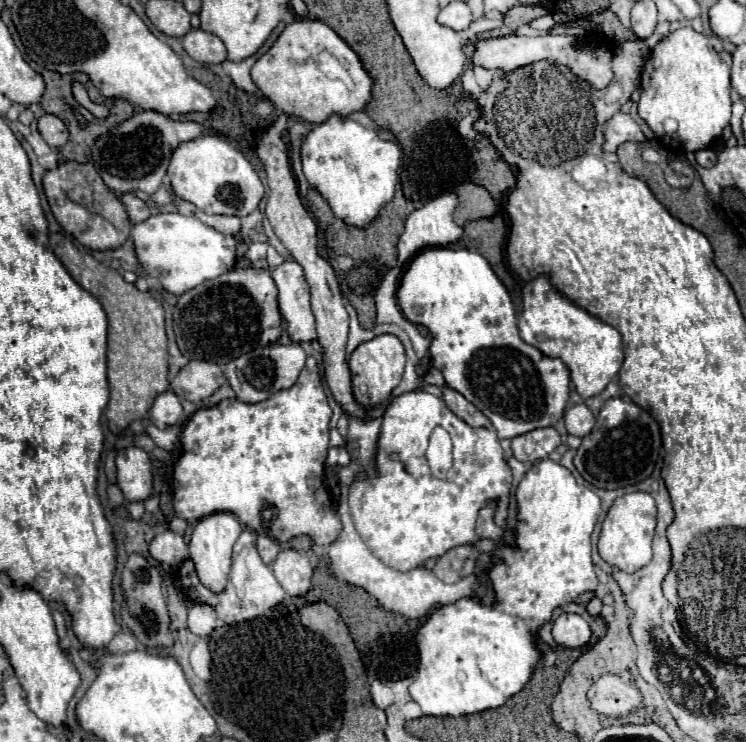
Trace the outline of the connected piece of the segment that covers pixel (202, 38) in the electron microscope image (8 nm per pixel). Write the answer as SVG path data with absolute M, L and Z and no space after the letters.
M200 28L190 30L182 38L182 46L192 60L202 64L222 64L226 60L226 46L222 40Z

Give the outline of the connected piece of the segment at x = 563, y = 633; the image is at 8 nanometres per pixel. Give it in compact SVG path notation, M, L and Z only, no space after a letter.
M560 614L552 622L552 636L564 648L580 648L588 644L592 632L580 614Z

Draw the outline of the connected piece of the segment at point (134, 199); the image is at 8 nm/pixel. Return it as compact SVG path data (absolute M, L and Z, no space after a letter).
M132 192L120 194L120 200L122 200L122 204L126 206L126 212L128 212L132 224L144 222L144 220L150 216L150 208L148 208L146 202L140 200L136 194L132 194Z

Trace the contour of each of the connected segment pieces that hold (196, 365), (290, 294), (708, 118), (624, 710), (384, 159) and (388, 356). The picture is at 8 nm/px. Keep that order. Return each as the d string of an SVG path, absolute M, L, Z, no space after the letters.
M192 360L178 372L170 386L178 398L202 402L212 396L224 382L226 376L222 374L220 366L204 360Z
M284 262L272 278L278 286L278 304L282 318L288 322L288 336L292 342L312 342L316 338L314 314L310 310L310 286L298 262Z
M680 28L662 38L656 44L656 48L652 48L652 54L642 70L638 114L648 122L648 126L654 130L658 138L670 134L680 142L684 152L698 152L702 148L708 148L730 124L730 106L730 68L710 46L708 36L694 32L692 28Z
M606 674L594 684L588 700L596 712L606 716L628 716L634 708L642 706L640 692L614 674Z
M330 116L324 124L318 124L306 138L302 144L302 166L304 166L304 174L306 180L310 182L312 188L316 188L322 198L330 204L332 212L344 220L348 226L356 226L356 228L366 228L370 226L380 208L392 200L395 187L398 183L398 172L402 159L402 151L396 142L390 140L382 140L378 138L378 134L374 130L364 128L362 124L350 120L350 118L342 118L342 116Z
M382 334L372 338L370 342L360 344L350 360L350 374L352 374L352 390L354 390L354 400L362 406L362 408L374 408L380 402L386 402L392 394L392 390L400 384L402 380L402 372L404 372L404 364L406 364L406 352L402 342L392 336L392 334Z

